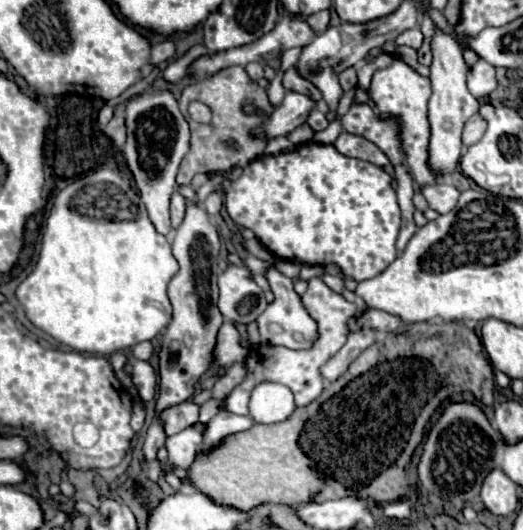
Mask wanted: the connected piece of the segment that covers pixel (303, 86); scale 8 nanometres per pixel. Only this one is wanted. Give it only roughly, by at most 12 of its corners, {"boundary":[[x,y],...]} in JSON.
{"boundary":[[295,68],[283,74],[283,88],[309,96],[315,104],[323,102],[323,94]]}

